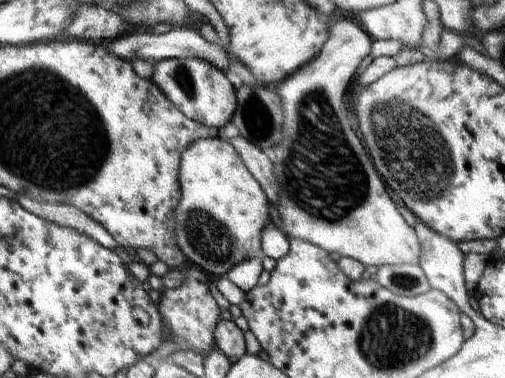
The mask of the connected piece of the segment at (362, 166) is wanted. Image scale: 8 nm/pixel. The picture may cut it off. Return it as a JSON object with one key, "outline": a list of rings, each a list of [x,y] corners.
{"outline":[[[333,18],[329,24],[329,38],[322,52],[273,87],[281,98],[283,108],[283,136],[281,142],[273,148],[275,158],[271,160],[273,176],[279,184],[277,209],[283,223],[281,230],[289,239],[305,240],[325,250],[327,254],[335,252],[341,257],[353,258],[366,268],[404,263],[419,265],[421,250],[415,230],[399,214],[398,206],[387,194],[385,182],[379,178],[367,150],[353,132],[351,120],[347,122],[349,117],[345,116],[348,108],[345,98],[348,97],[351,81],[357,76],[361,60],[365,60],[371,53],[373,44],[374,41],[359,24]]]}

